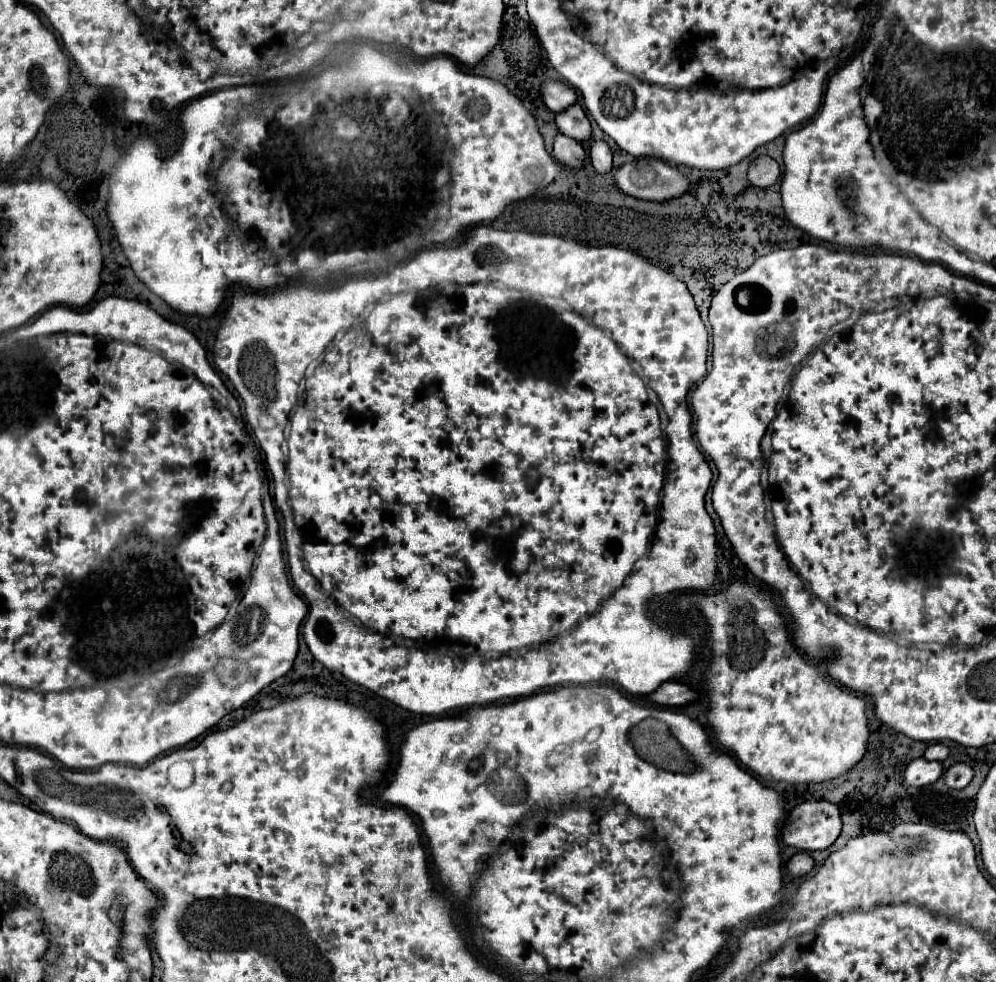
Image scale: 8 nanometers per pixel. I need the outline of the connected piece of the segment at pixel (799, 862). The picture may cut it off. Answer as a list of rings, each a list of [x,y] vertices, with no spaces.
[[[796,853],[794,857],[790,857],[790,861],[786,863],[786,869],[792,877],[804,877],[806,873],[810,873],[814,867],[814,861],[808,853]]]

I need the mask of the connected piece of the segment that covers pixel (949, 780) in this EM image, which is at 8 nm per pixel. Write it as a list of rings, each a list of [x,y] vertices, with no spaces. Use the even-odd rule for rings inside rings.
[[[954,763],[946,775],[944,775],[944,781],[950,789],[964,789],[968,787],[968,783],[972,781],[972,767],[966,765],[966,763]]]

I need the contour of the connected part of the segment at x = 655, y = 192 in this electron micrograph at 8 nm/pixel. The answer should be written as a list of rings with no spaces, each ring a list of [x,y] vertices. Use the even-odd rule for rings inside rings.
[[[646,157],[622,165],[614,179],[624,193],[646,201],[666,201],[684,193],[684,187],[690,187],[690,181],[676,167]]]

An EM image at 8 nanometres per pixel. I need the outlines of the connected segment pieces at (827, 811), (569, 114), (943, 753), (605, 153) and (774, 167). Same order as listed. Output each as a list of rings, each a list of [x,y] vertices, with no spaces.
[[[804,801],[796,805],[782,827],[782,841],[802,851],[828,849],[840,835],[840,811],[828,801]]]
[[[572,105],[564,113],[558,113],[556,125],[566,137],[576,139],[576,141],[588,141],[592,135],[590,121],[588,121],[588,117],[580,105]]]
[[[942,743],[930,745],[930,747],[926,749],[926,753],[924,753],[924,757],[930,759],[930,761],[944,761],[948,755],[950,755],[950,749],[948,749],[946,745],[942,745]]]
[[[592,141],[590,145],[590,161],[596,173],[606,175],[612,171],[612,151],[604,141]]]
[[[768,155],[756,157],[750,163],[748,179],[750,179],[752,185],[756,185],[756,187],[770,187],[770,185],[776,183],[778,177],[780,177],[780,165]]]

